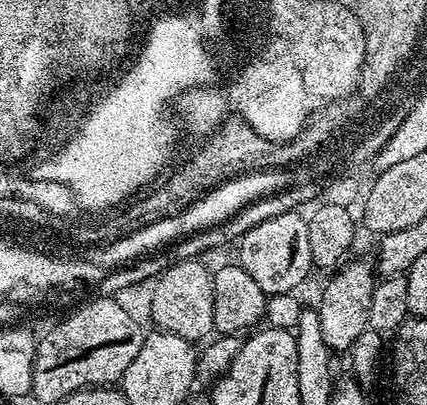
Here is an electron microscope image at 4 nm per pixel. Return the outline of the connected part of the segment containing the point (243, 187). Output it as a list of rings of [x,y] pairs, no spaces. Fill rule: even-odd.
[[[263,171],[232,177],[224,184],[208,190],[203,197],[196,199],[196,203],[192,203],[184,211],[180,211],[168,219],[156,219],[156,223],[148,223],[144,227],[132,230],[124,237],[118,238],[118,245],[114,245],[114,249],[106,249],[106,253],[102,253],[102,261],[106,261],[106,257],[110,257],[110,261],[118,261],[122,267],[129,266],[155,251],[162,251],[160,249],[172,244],[173,241],[174,245],[193,234],[212,228],[236,215],[242,208],[257,201],[258,198],[269,197],[271,194],[287,188],[292,181],[288,174],[289,172],[286,171]]]

